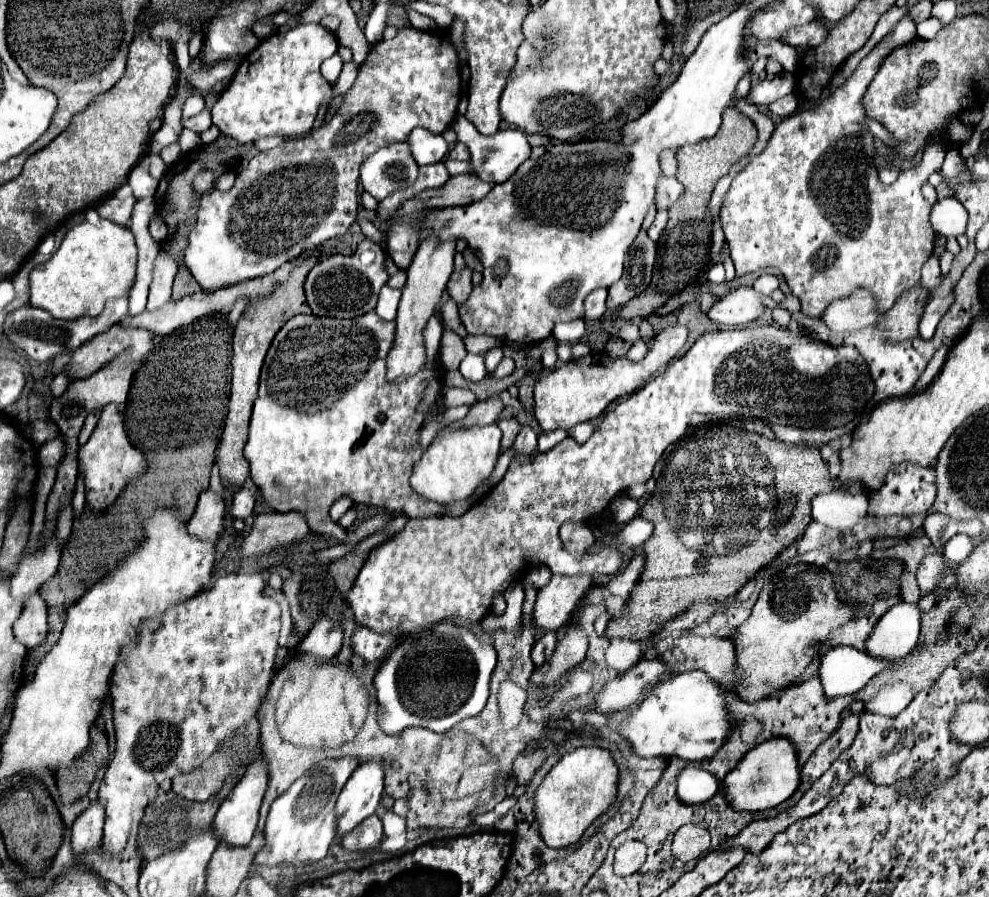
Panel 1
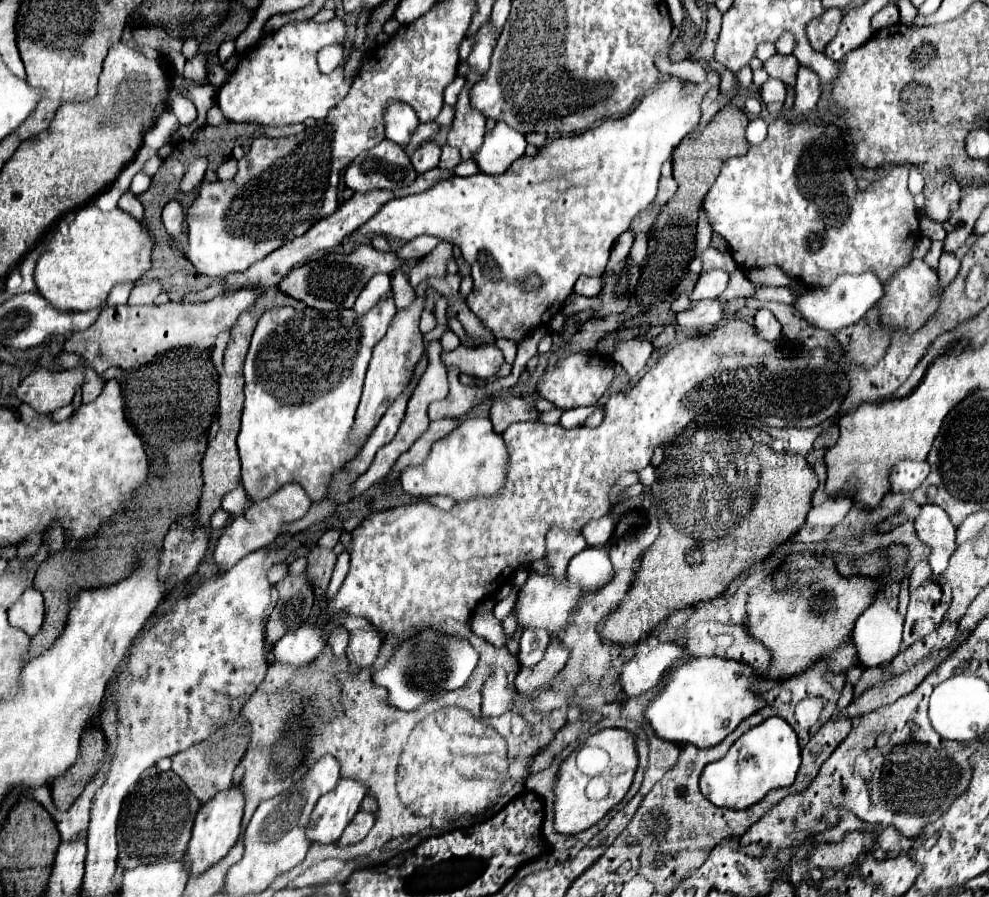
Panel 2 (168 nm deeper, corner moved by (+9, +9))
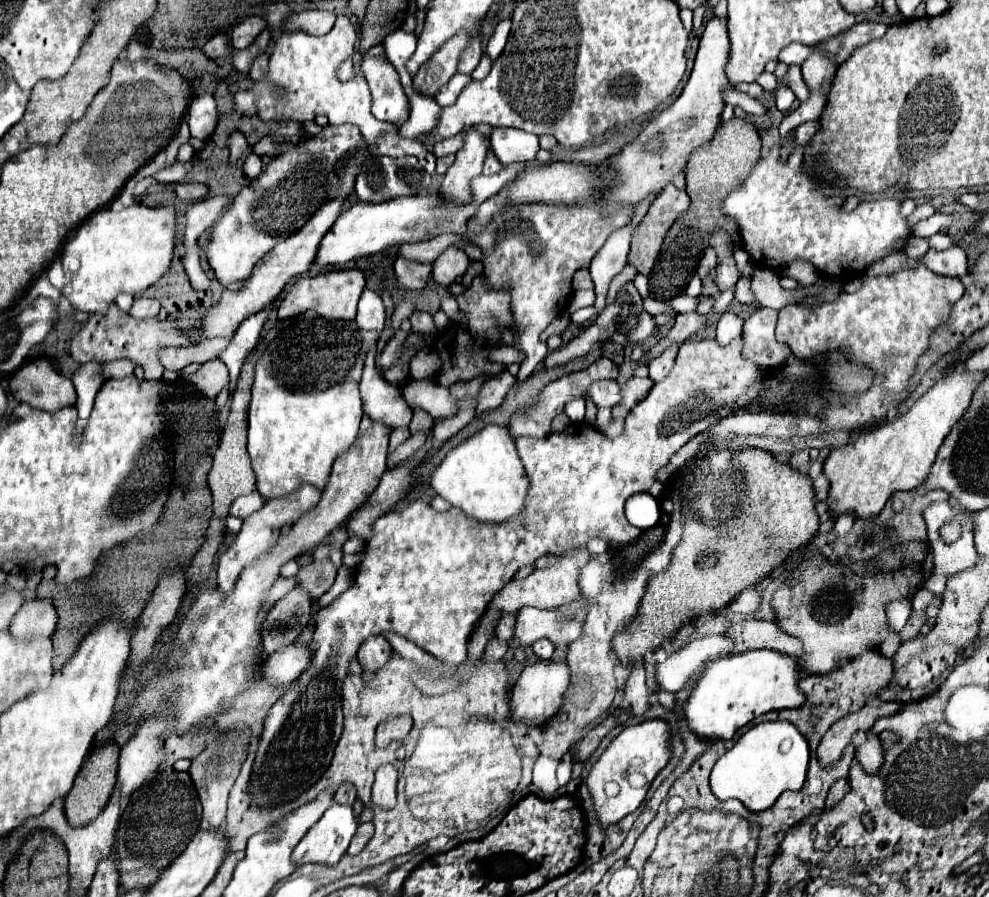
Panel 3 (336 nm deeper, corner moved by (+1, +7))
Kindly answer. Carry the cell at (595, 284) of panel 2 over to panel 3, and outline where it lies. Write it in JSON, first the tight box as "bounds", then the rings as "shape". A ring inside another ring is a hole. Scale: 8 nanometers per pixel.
{"bounds":[573,270,593,290],"shape":[[[579,270],[579,272],[573,276],[573,288],[575,288],[575,290],[593,288],[593,280],[591,280],[591,276],[589,276],[589,270]]]}

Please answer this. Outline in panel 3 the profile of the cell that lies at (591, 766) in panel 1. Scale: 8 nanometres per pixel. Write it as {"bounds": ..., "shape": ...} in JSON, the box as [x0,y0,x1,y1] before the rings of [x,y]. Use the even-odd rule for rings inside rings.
{"bounds":[587,720,669,828],"shape":[[[645,720],[635,726],[627,726],[619,736],[615,736],[607,750],[599,756],[587,776],[587,790],[593,798],[593,808],[597,820],[603,828],[617,824],[623,816],[631,814],[645,800],[645,794],[657,776],[657,772],[667,764],[669,752],[669,726],[663,720]]]}

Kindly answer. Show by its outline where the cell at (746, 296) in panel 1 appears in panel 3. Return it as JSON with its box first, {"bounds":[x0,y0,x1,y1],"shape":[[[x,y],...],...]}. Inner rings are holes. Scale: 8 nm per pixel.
{"bounds":[647,312,707,358],"shape":[[[699,312],[677,314],[673,330],[669,330],[669,334],[647,352],[647,356],[649,356],[649,358],[655,358],[655,356],[663,354],[673,342],[679,342],[679,344],[681,344],[681,342],[685,342],[689,336],[693,336],[693,334],[705,330],[705,328],[707,328],[707,316],[703,316],[703,314],[699,314]]]}

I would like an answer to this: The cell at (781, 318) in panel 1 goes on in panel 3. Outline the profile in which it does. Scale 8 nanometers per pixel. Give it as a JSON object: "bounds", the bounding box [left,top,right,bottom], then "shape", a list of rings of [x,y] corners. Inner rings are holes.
{"bounds":[743,308,791,370],"shape":[[[757,308],[743,326],[743,356],[761,364],[763,370],[777,368],[791,356],[791,348],[775,338],[777,314],[779,312],[773,308]]]}

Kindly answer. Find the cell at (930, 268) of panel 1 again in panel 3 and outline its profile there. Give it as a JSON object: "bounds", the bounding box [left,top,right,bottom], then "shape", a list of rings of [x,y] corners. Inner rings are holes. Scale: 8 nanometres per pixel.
{"bounds":[777,266,963,396],"shape":[[[925,266],[899,270],[891,276],[865,276],[863,284],[853,294],[841,294],[835,302],[825,302],[815,306],[815,310],[809,310],[801,304],[789,304],[779,312],[777,322],[777,340],[785,342],[793,354],[801,360],[811,358],[819,352],[827,352],[833,348],[849,348],[857,362],[869,364],[877,374],[885,376],[885,390],[891,396],[899,396],[915,372],[917,358],[927,350],[927,340],[931,332],[947,320],[953,304],[963,296],[963,284],[959,278],[949,278],[931,272]]]}

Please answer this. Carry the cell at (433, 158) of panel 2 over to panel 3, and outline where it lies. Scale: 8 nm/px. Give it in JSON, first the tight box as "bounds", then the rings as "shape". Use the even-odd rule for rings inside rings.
{"bounds":[433,134,463,158],"shape":[[[463,134],[451,136],[451,138],[443,138],[443,140],[435,142],[433,154],[435,154],[437,158],[443,158],[443,156],[447,156],[447,154],[455,154],[461,146],[463,146]]]}

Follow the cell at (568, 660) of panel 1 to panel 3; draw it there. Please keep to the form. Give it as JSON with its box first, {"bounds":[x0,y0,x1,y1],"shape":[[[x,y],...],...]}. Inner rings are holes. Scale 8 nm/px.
{"bounds":[511,660,569,724],"shape":[[[539,660],[531,666],[527,666],[521,674],[521,678],[515,682],[511,690],[511,716],[517,722],[527,722],[527,724],[543,724],[549,720],[561,706],[563,692],[569,686],[569,664],[565,660]]]}

